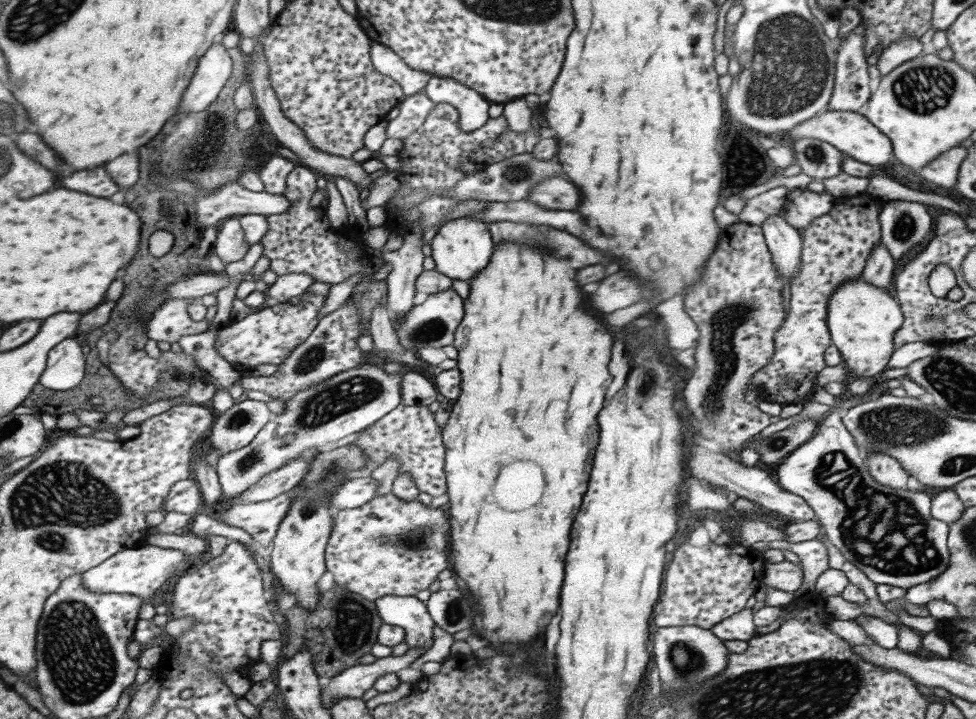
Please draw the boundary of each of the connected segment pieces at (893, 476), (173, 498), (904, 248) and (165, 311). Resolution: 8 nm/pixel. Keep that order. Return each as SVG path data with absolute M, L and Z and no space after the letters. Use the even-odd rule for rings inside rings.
M871 452L871 454L867 454L865 464L871 478L875 482L889 488L903 488L903 490L908 490L908 474L899 466L899 462L893 460L891 456L881 454L881 452Z
M188 477L171 485L165 501L163 501L161 512L175 511L193 516L200 511L202 504L202 497L196 481L193 477Z
M905 200L883 201L878 219L881 244L885 246L885 250L888 250L894 264L901 262L905 256L909 256L909 252L915 246L924 244L931 238L931 216L927 213L927 206L921 203Z
M193 298L169 299L161 304L158 310L151 314L145 322L147 339L156 342L167 342L169 345L178 343L182 336L197 335L203 332L207 325L204 321L193 321L187 313L188 307L197 302Z

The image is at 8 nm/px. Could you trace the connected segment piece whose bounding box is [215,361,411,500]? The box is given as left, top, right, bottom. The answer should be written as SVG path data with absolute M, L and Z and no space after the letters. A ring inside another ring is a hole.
M362 361L355 368L332 375L311 388L303 388L290 399L279 414L273 415L265 426L243 448L219 456L215 472L222 499L234 500L263 475L297 458L303 451L319 450L326 442L335 442L348 434L362 431L385 416L401 403L401 373L411 371L403 365L403 370L387 374L377 366Z

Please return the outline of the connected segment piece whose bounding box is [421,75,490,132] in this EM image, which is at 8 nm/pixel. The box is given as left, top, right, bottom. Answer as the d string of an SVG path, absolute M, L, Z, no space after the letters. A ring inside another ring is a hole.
M431 75L421 92L434 103L445 102L453 106L460 117L461 132L481 128L488 118L487 108L490 102L457 80Z

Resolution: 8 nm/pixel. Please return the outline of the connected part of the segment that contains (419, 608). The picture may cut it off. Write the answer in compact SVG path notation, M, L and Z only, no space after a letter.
M393 595L381 596L375 600L377 614L383 623L397 625L404 629L405 644L408 648L413 646L419 646L419 648L427 648L433 642L433 628L434 622L431 620L429 613L426 610L426 606L420 600L415 597L402 596L397 597Z

